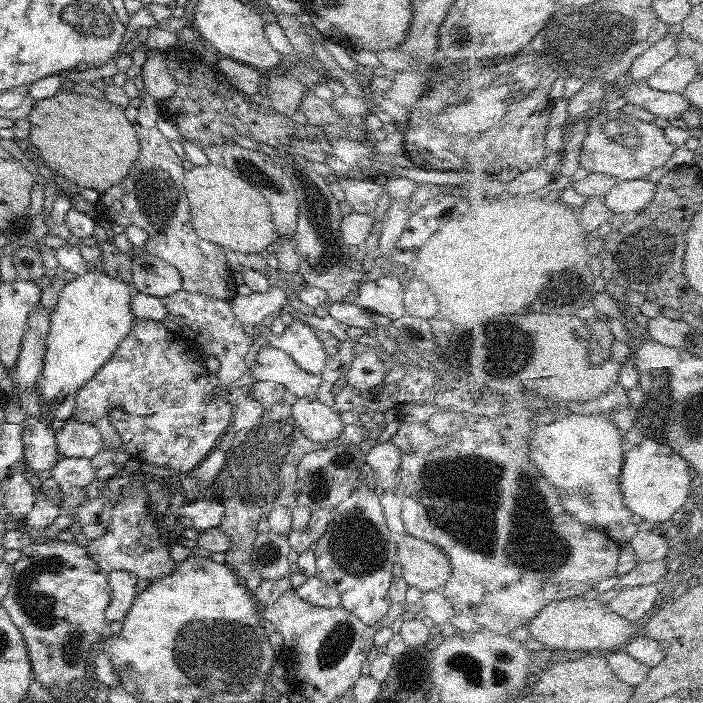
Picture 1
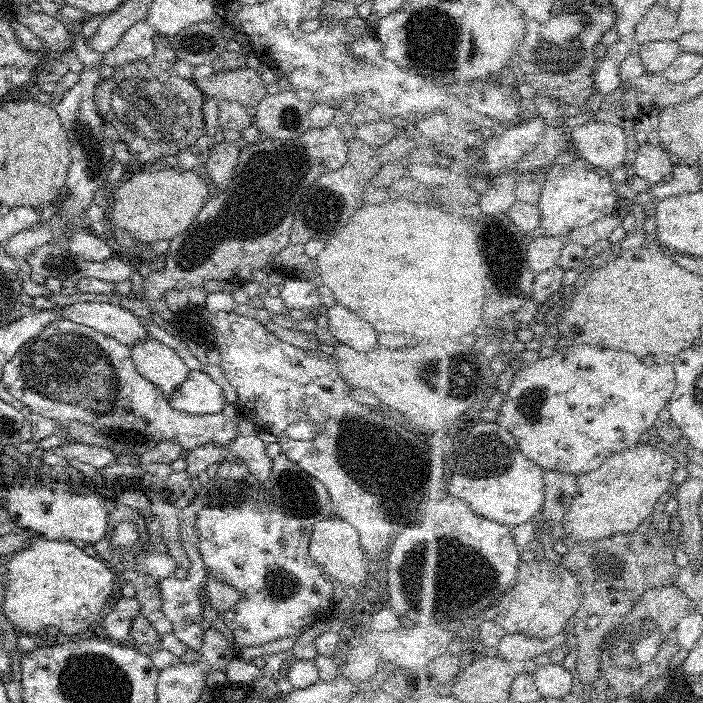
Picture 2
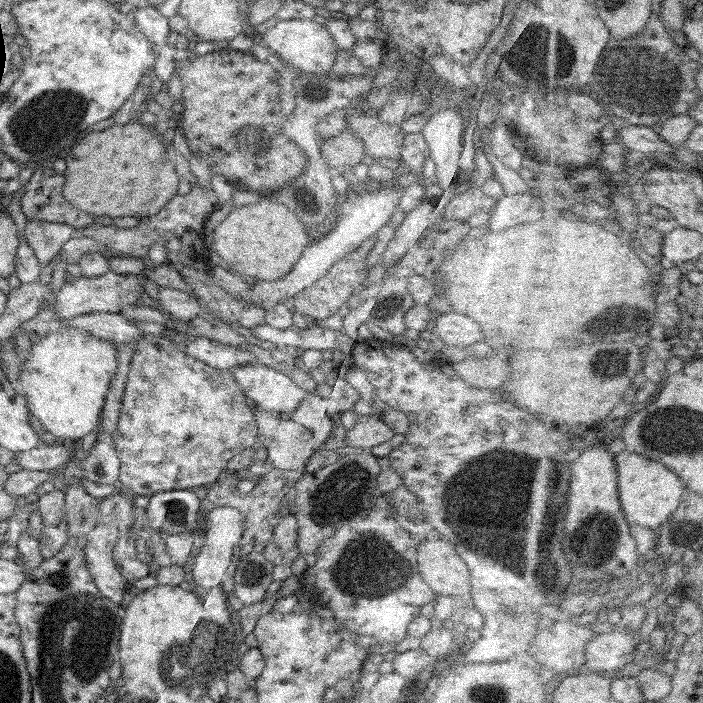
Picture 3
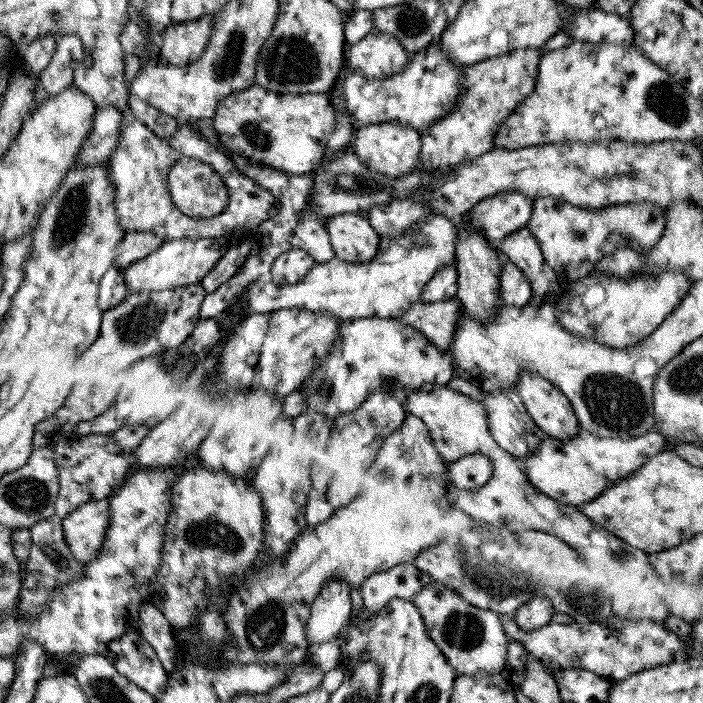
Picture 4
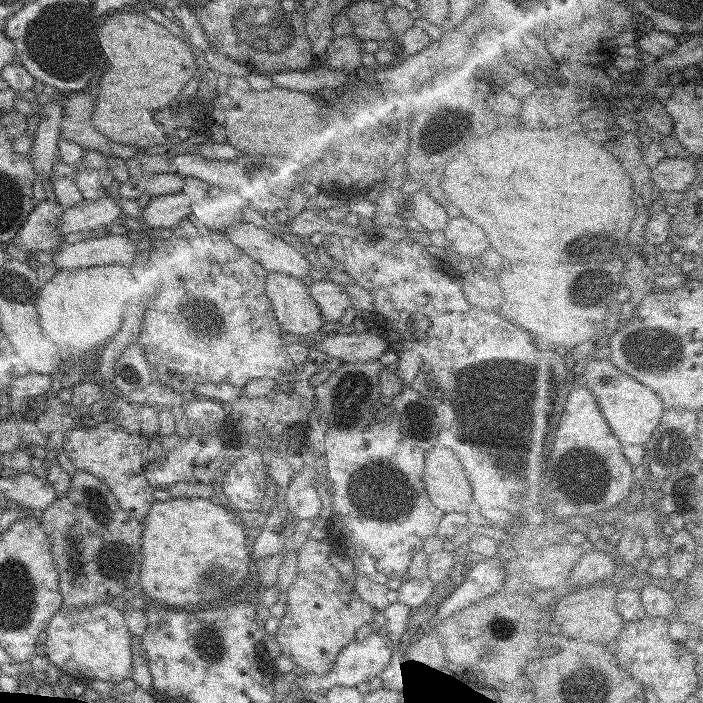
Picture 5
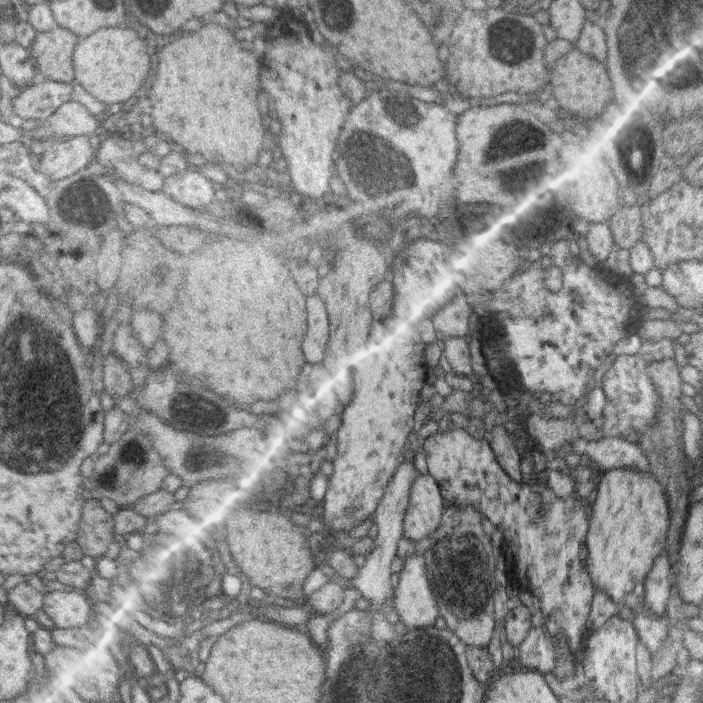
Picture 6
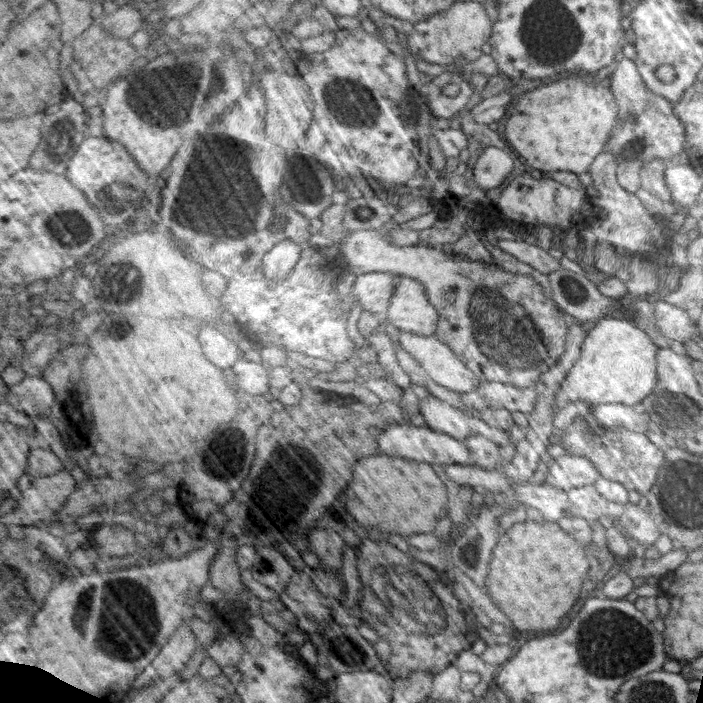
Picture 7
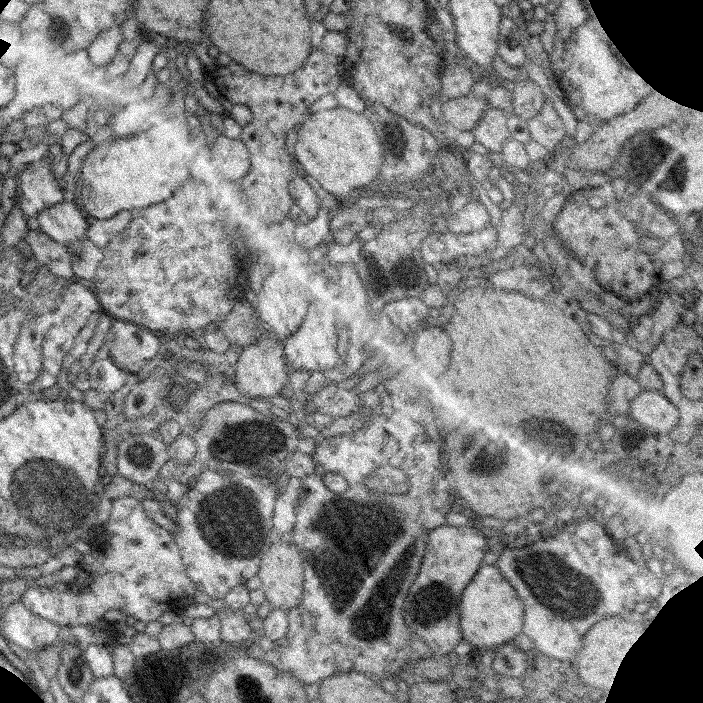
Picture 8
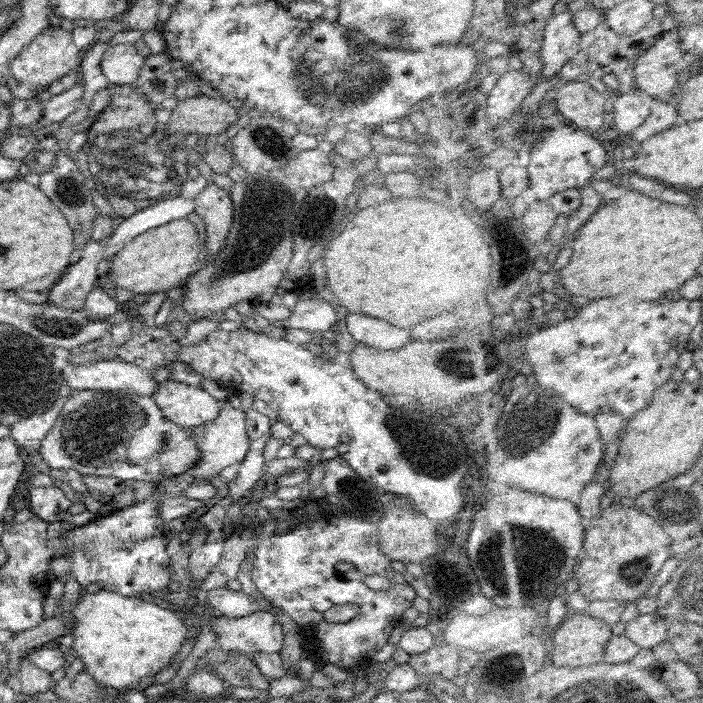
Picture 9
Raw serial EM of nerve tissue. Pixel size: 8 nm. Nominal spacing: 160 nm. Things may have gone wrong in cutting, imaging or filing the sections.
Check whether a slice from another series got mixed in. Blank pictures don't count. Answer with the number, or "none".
4

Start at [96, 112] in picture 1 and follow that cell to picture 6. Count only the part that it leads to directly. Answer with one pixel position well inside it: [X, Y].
[261, 670]

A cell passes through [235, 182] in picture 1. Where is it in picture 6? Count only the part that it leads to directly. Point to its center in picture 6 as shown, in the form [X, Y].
[269, 547]

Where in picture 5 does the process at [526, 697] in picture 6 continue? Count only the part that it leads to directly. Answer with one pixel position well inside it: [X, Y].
[77, 311]

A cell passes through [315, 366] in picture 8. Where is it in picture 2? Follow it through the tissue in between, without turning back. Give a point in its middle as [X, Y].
[198, 395]

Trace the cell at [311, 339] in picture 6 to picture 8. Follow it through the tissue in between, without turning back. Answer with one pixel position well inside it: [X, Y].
[431, 346]

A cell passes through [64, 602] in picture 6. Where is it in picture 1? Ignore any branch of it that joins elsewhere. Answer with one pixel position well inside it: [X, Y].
[236, 32]

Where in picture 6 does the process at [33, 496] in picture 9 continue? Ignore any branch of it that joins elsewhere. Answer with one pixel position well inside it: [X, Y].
[516, 626]

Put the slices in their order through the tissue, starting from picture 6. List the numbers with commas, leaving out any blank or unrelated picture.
6, 9, 2, 7, 5, 3, 8, 1

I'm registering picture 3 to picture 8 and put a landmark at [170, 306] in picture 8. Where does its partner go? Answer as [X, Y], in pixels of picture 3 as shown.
[197, 460]

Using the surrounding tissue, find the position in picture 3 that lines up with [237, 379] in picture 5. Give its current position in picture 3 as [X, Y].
[201, 470]

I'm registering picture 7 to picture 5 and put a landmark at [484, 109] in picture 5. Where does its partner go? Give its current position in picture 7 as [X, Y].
[188, 475]

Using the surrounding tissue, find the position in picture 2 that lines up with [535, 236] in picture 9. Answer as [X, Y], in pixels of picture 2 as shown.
[525, 272]

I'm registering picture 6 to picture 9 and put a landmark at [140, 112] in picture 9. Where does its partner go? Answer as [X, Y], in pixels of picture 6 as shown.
[107, 580]

